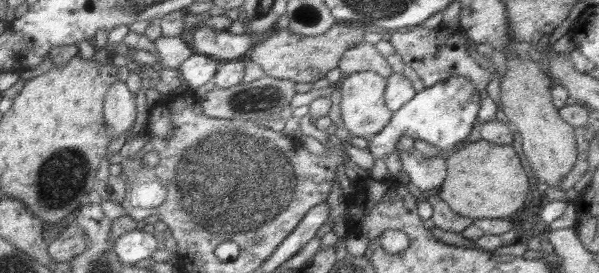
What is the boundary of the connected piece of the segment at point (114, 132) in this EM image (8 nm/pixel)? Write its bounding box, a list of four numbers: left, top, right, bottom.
[103,81,136,141]

